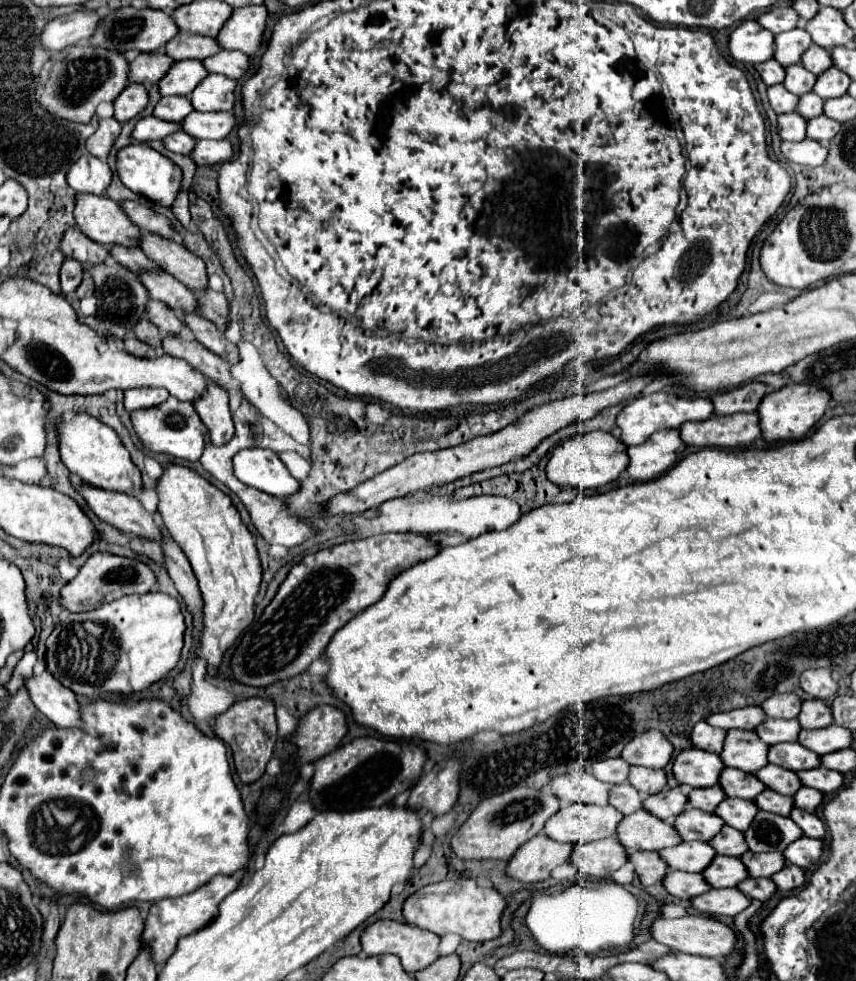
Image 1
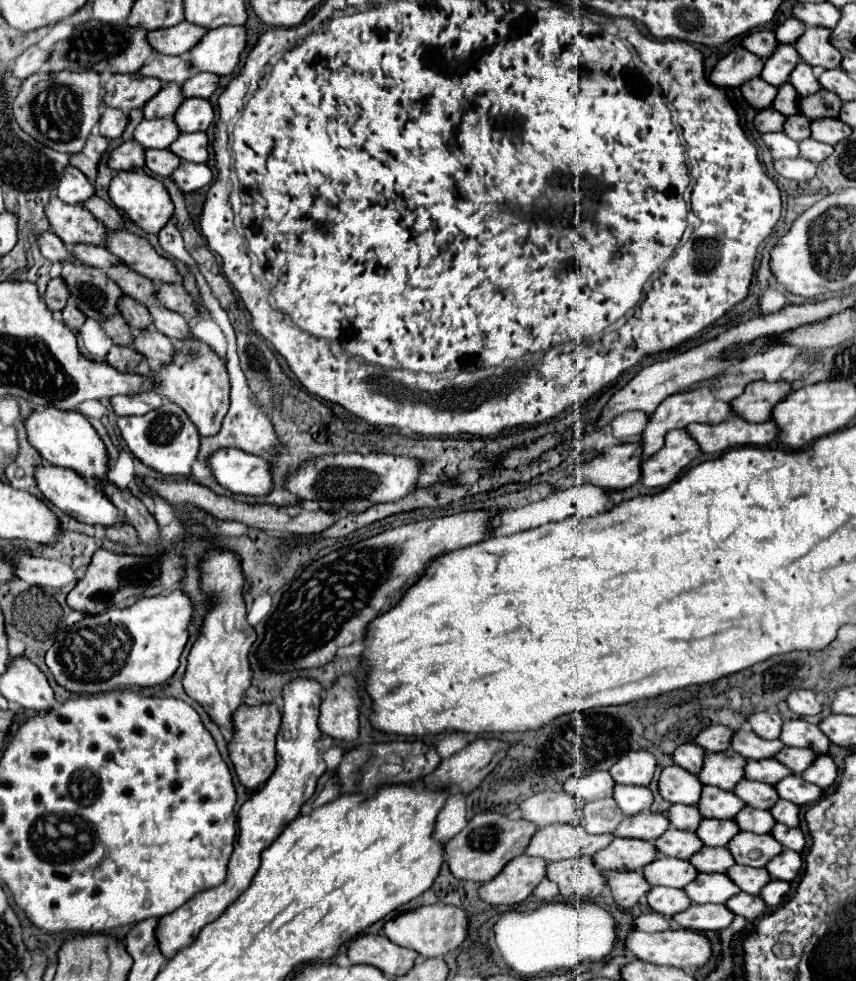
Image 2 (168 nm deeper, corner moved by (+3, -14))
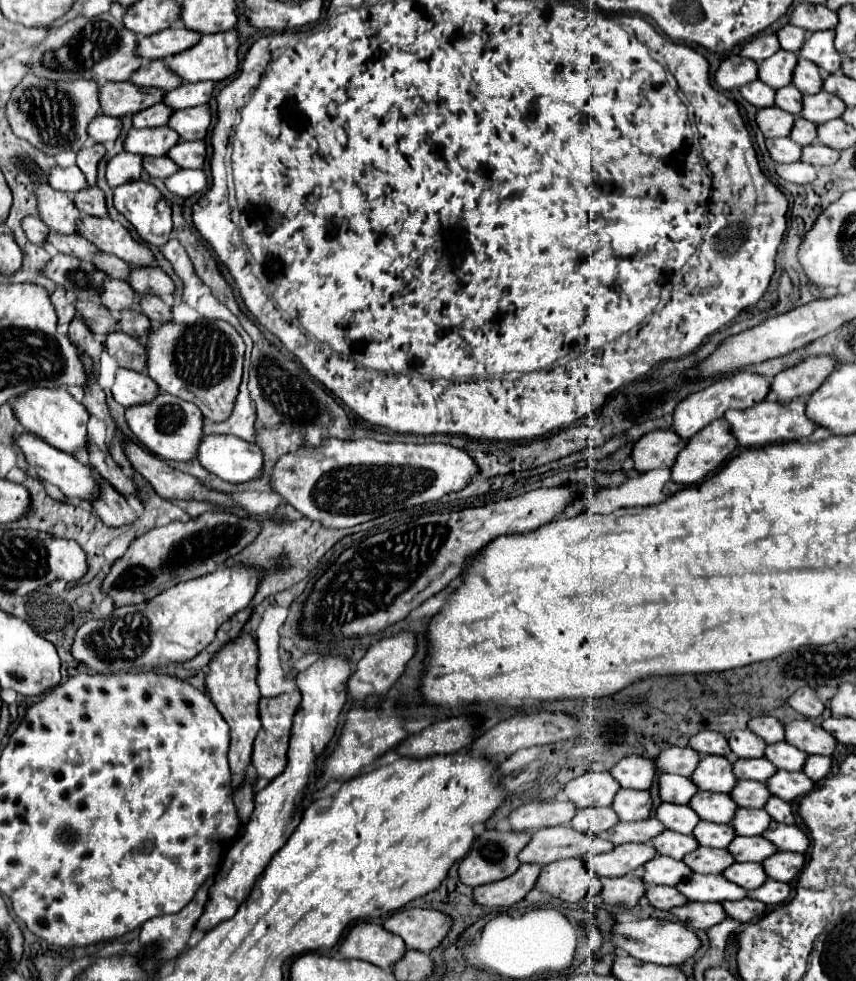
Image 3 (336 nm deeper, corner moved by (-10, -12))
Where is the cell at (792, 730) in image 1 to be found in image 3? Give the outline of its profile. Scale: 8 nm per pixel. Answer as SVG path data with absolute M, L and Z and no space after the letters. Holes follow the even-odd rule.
M745 729L729 733L729 745L737 757L751 757L751 755L763 757L767 743L761 741L761 737L757 737L753 731Z

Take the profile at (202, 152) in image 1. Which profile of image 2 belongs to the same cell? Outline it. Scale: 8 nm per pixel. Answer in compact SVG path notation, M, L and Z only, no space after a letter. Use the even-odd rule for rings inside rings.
M180 163L180 167L170 175L170 179L178 185L178 189L182 193L190 193L190 191L198 191L204 185L208 185L212 181L212 171L208 165L204 163Z

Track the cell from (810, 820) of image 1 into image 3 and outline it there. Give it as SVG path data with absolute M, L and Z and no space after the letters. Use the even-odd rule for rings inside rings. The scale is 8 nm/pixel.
M771 823L765 831L765 837L779 847L779 851L797 851L805 853L809 847L809 837L803 829L797 825L783 825L783 823Z

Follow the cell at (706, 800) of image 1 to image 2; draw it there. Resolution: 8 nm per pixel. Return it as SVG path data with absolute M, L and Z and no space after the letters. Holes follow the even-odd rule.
M670 805L668 807L668 821L676 829L696 831L696 827L702 821L702 815L696 811L696 807L690 807L690 805Z

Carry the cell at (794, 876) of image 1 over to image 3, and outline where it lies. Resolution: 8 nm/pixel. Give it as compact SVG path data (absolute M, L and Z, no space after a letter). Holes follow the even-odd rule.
M767 879L761 885L761 889L755 889L753 893L749 893L749 897L757 897L765 905L781 905L783 901L787 901L789 895L791 895L791 887L787 883L773 881L773 879Z

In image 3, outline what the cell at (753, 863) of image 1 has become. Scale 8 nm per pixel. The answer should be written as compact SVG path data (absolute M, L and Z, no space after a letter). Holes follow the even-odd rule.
M735 863L729 869L725 869L723 873L729 881L741 885L747 891L755 891L757 887L761 887L767 877L765 877L765 869L761 869L761 865L753 865L753 863Z

